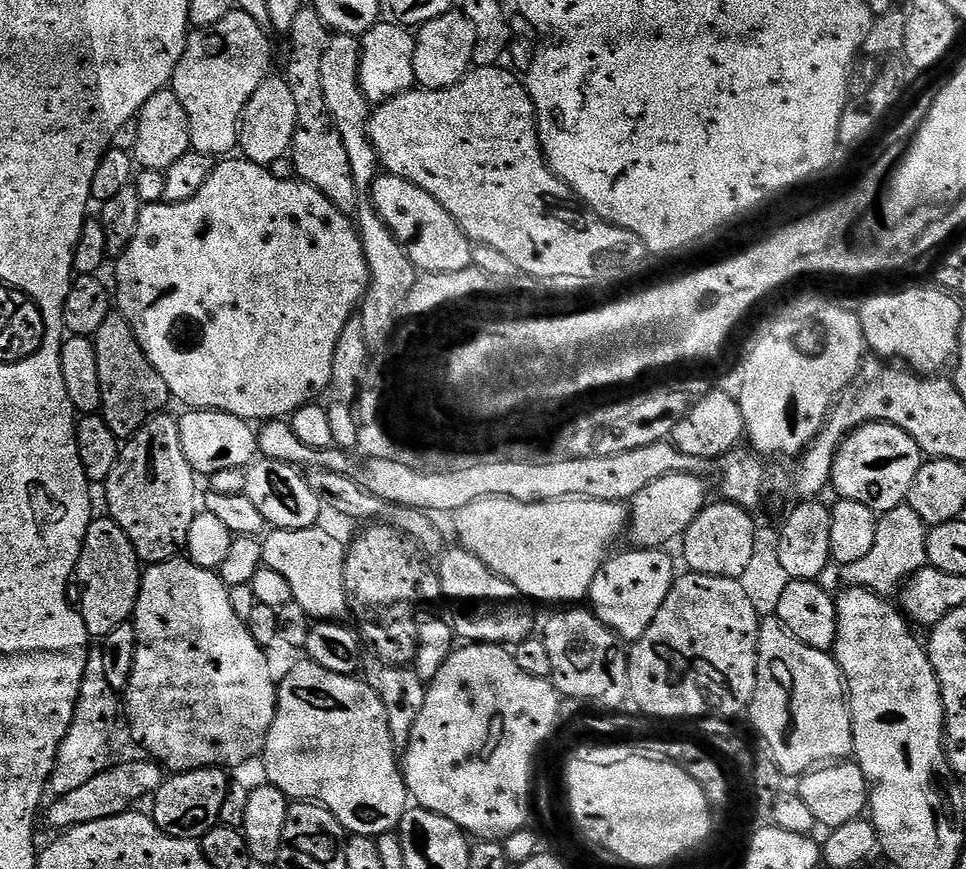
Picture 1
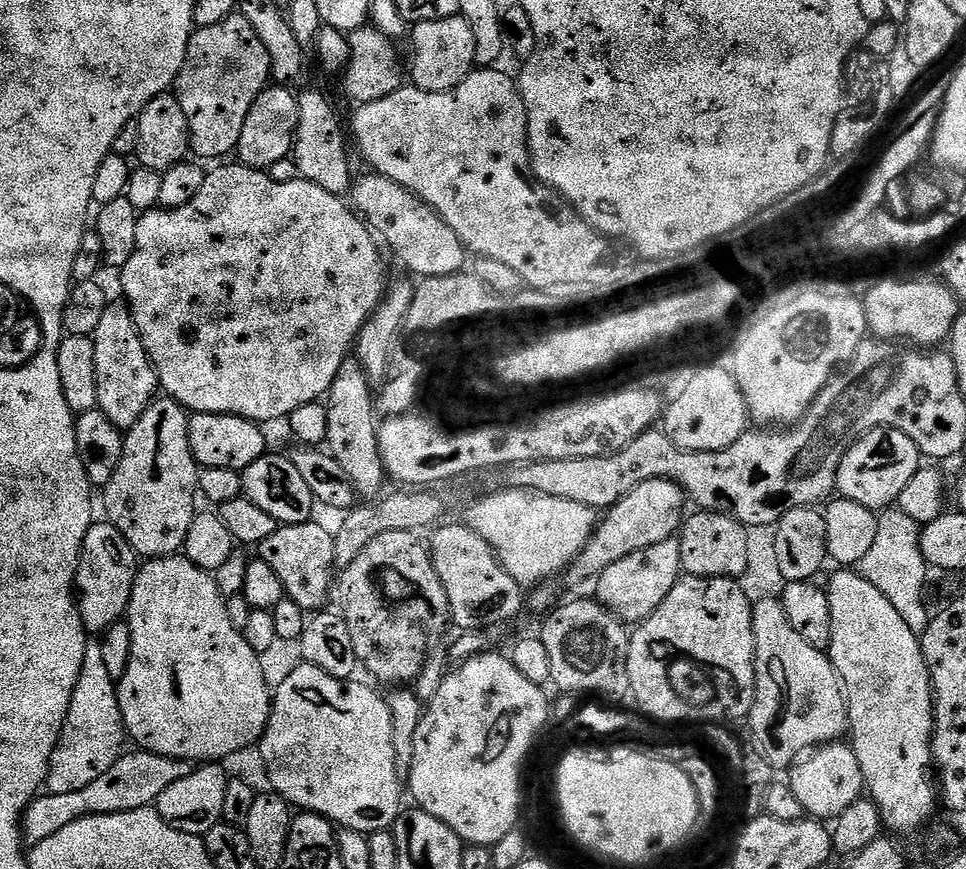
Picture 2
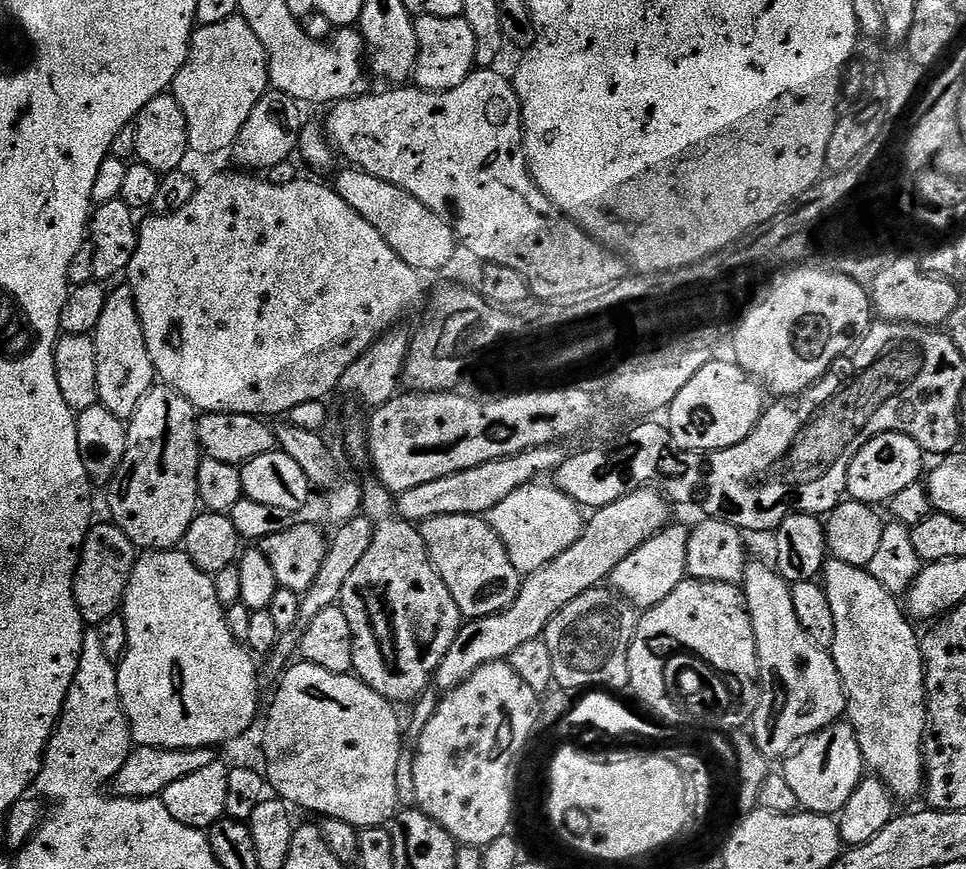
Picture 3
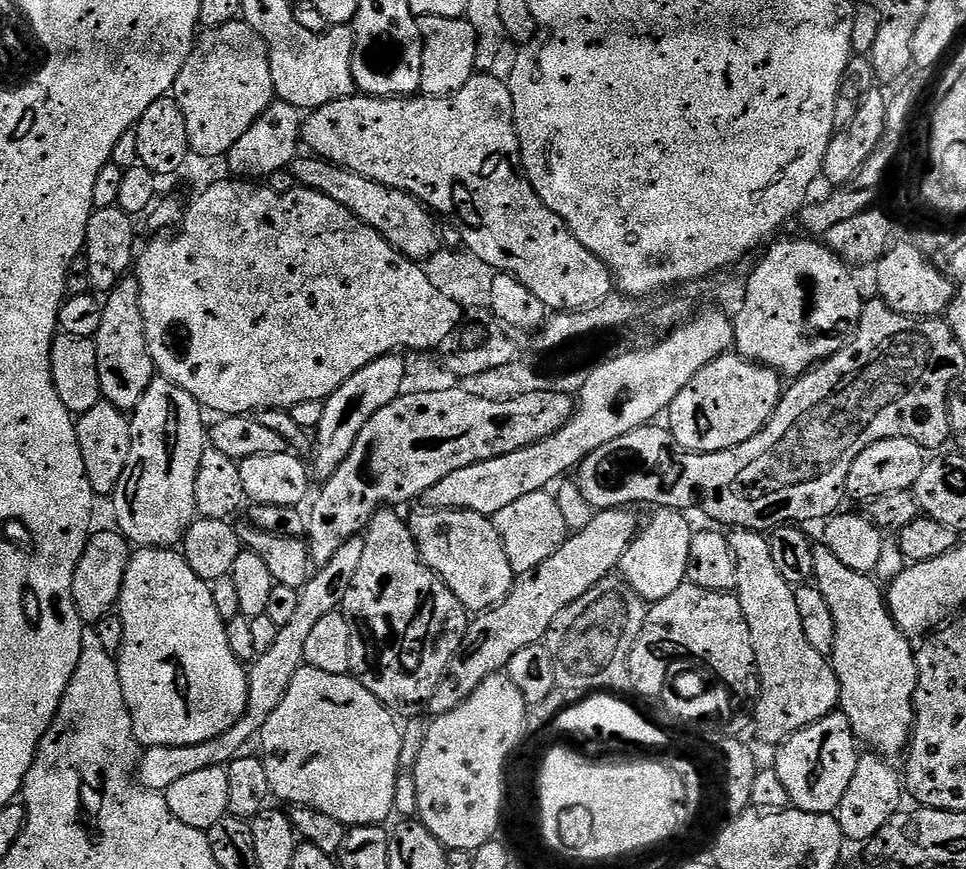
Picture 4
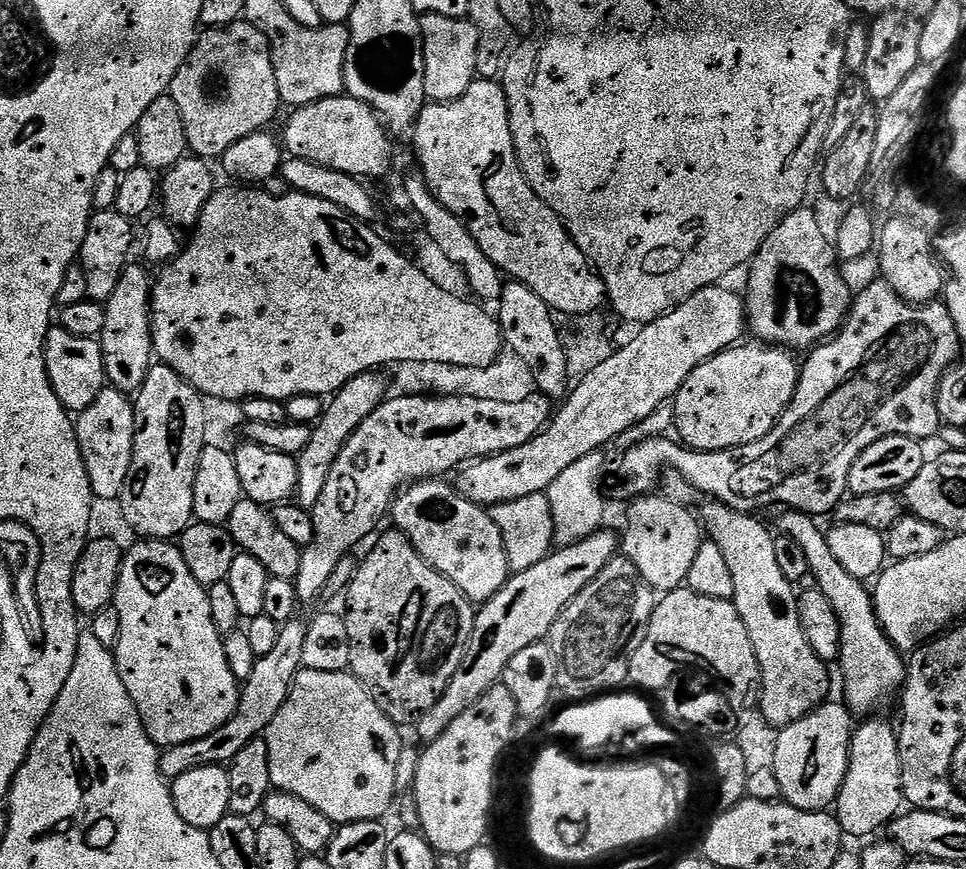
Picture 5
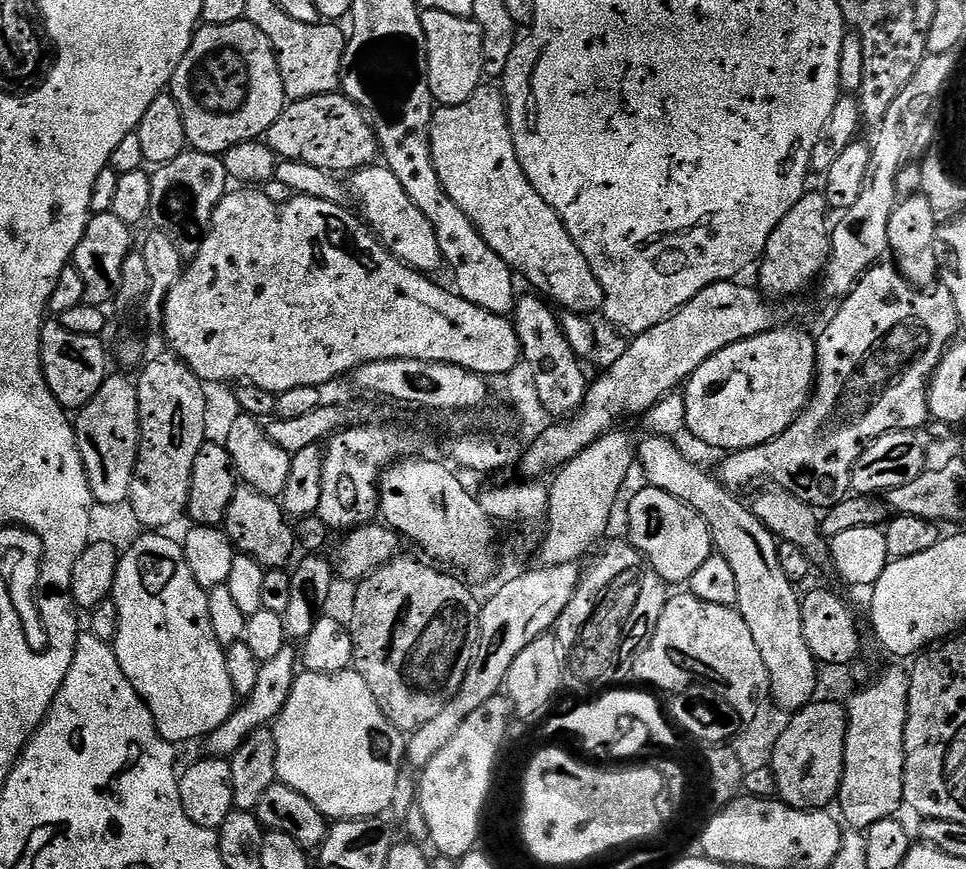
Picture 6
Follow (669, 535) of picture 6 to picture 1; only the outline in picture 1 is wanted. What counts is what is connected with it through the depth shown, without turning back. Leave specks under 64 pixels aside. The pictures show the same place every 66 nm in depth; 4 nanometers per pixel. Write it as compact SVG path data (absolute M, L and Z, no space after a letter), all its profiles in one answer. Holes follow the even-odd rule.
M637 547L631 551L620 552L617 556L612 554L605 559L596 572L594 582L588 587L586 597L590 611L624 642L635 642L646 634L662 602L666 602L666 594L670 594L674 579L672 560L667 551Z

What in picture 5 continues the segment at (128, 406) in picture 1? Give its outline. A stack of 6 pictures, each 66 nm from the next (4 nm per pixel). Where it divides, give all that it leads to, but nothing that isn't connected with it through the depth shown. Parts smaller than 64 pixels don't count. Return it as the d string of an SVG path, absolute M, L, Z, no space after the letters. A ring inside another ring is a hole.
M129 262L114 286L114 294L104 304L106 326L99 334L100 349L104 359L104 375L111 387L120 392L135 394L154 363L152 347L152 285L153 277L148 277L149 269L143 263Z

